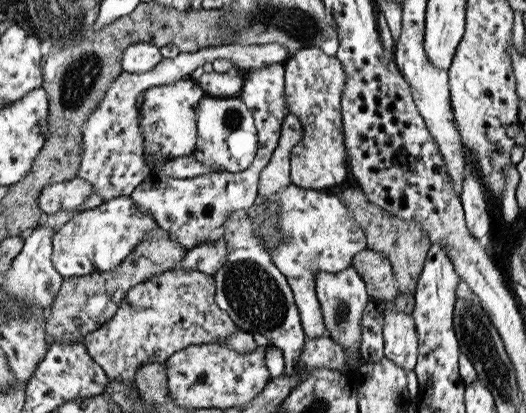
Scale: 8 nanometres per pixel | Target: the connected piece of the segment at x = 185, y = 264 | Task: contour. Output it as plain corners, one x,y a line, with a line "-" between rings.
224,239
216,241
214,245
212,243
200,245
200,247
194,247
192,251
186,251
184,259
176,265
176,269
198,271
198,273
206,273
206,275
214,277
214,273
224,265
226,253
228,251
226,251

